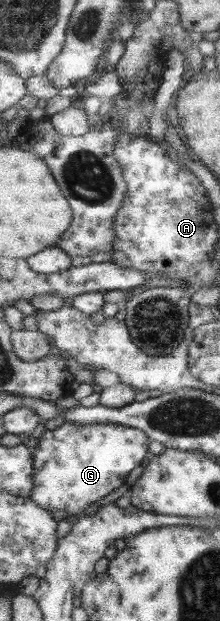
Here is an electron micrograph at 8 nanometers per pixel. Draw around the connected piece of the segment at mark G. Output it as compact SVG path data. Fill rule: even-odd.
M65 421L55 430L46 430L33 451L37 471L31 498L44 509L67 511L77 518L86 505L100 501L125 485L128 475L150 456L151 439L141 429L112 423L81 425Z

